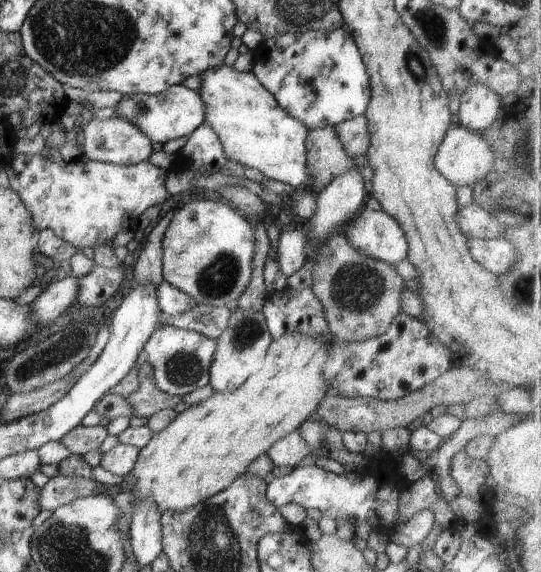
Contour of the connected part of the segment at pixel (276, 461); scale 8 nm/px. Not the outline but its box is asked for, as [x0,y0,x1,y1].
[266,428,310,468]

